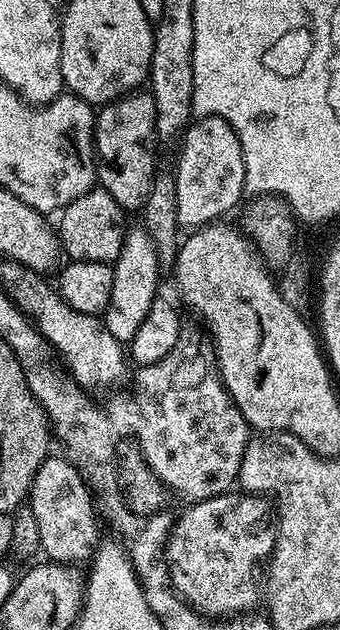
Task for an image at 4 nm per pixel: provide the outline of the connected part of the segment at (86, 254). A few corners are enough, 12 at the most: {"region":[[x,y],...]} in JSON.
{"region":[[101,187],[57,218],[71,261],[117,261],[127,214]]}

